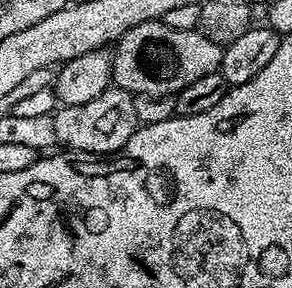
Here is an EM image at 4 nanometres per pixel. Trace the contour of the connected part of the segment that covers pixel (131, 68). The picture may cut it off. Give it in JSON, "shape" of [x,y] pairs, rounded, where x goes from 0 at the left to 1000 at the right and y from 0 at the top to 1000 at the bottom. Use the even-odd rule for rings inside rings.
{"shape":[[[555,69],[486,76],[394,142],[380,170],[384,292],[452,323],[599,337],[651,285],[753,247],[764,163],[719,146],[682,104],[596,104]],[[397,167],[397,170],[394,170]]]}

